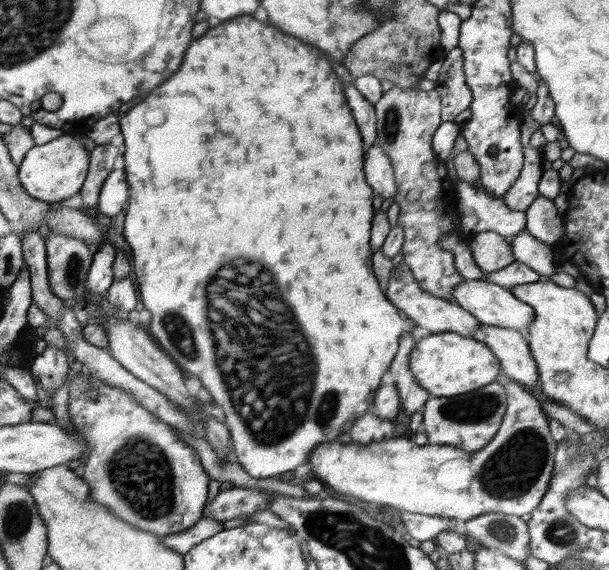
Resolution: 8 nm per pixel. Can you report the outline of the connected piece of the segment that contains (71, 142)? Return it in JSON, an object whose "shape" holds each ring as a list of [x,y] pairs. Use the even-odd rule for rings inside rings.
{"shape":[[[62,134],[47,144],[29,149],[18,166],[17,177],[33,198],[48,203],[60,202],[75,196],[83,188],[91,168],[91,156],[92,153],[74,135]]]}

